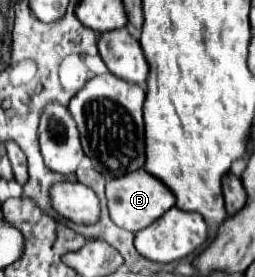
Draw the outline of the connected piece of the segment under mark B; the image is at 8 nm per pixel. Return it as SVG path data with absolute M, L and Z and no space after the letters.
M140 169L136 173L128 173L126 177L112 179L106 185L106 199L108 199L108 211L110 211L112 221L118 227L124 227L134 233L152 225L160 215L164 215L176 203L174 193L160 179L146 173L144 169Z

